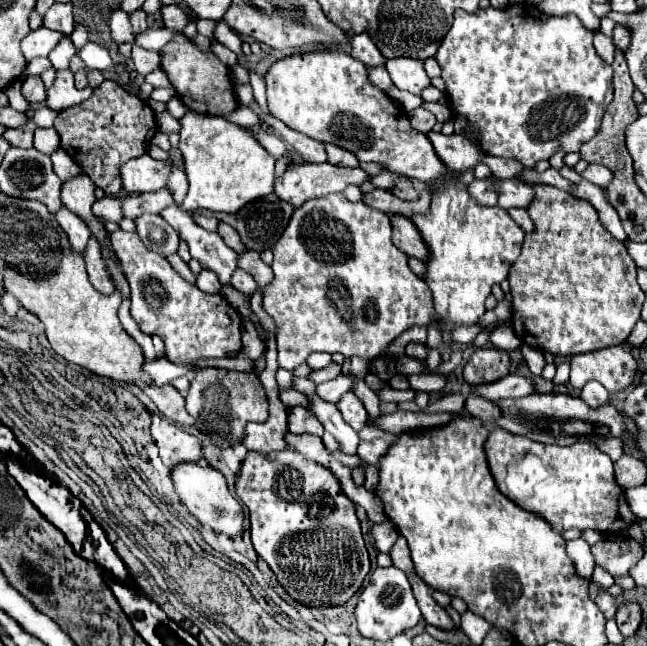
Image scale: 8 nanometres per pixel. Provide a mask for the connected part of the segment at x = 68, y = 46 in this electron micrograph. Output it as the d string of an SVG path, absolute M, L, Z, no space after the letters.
M64 37L64 41L60 41L60 43L52 49L52 53L48 55L48 59L52 61L54 69L68 69L70 59L72 59L74 55L76 55L76 49L74 49L72 41L70 41L68 37Z

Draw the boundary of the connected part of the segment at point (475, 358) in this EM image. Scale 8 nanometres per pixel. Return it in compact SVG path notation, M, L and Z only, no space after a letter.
M478 349L470 357L470 365L464 365L464 381L470 385L492 383L504 377L510 369L508 355L498 349Z

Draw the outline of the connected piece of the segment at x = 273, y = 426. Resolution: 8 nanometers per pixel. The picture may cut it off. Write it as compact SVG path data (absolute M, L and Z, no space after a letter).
M268 333L268 353L266 353L266 369L260 373L260 381L266 387L268 403L270 403L270 417L266 423L248 423L246 425L246 439L242 445L250 451L258 451L262 455L268 455L272 451L292 449L286 445L286 405L280 401L278 383L276 383L276 339L272 333Z

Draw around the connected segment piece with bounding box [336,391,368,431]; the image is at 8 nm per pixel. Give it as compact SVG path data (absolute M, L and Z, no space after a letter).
M352 391L346 393L346 395L342 395L342 401L338 401L336 405L338 405L344 421L346 421L350 427L354 427L356 431L360 431L360 429L364 427L364 423L366 423L366 419L368 419L368 413L366 413L362 401L358 401L358 397L354 397Z

